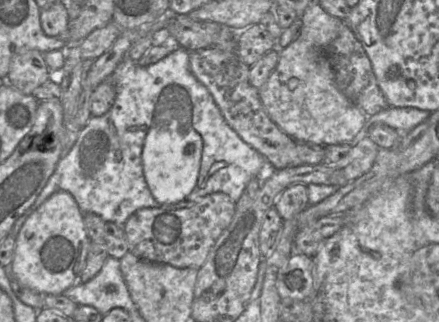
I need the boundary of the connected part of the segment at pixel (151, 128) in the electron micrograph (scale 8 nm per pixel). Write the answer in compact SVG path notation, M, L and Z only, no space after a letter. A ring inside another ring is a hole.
M177 45L166 57L148 66L139 66L126 55L109 78L114 83L116 89L116 97L112 107L102 116L90 117L86 125L80 130L78 138L70 151L65 152L59 160L54 173L30 207L30 210L32 210L32 212L35 211L53 193L63 190L72 194L83 213L95 213L105 222L113 222L118 226L123 226L130 215L138 209L147 207L172 209L188 208L196 204L202 197L214 192L223 192L234 202L237 202L248 182L259 175L265 174L268 162L262 154L245 143L227 124L209 90L191 72L189 54L190 51ZM189 145L194 147L192 153L186 153L186 148ZM195 170L199 170L199 175L195 175Z

